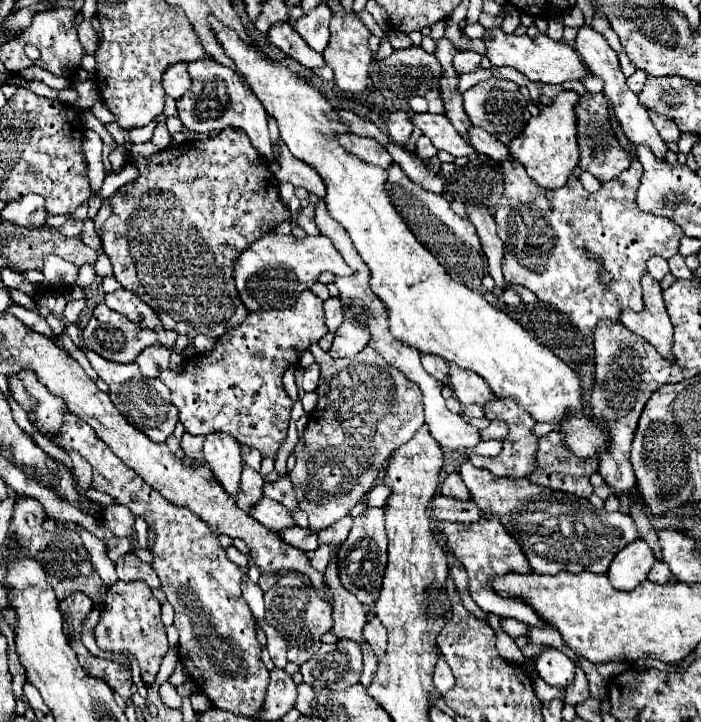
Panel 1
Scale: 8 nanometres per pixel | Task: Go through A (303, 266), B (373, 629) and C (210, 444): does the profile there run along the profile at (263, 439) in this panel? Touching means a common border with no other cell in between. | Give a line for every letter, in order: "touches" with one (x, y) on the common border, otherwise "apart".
A: touches (281, 309)
B: apart
C: touches (225, 432)

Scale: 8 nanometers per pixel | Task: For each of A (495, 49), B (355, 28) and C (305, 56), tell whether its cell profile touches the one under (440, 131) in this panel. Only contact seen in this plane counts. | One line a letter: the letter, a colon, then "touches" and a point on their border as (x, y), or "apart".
A: apart
B: apart
C: apart

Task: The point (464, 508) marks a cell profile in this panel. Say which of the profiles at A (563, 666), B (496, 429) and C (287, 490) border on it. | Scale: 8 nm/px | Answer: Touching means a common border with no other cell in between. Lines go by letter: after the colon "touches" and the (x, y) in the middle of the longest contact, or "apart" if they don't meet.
A: apart
B: apart
C: apart

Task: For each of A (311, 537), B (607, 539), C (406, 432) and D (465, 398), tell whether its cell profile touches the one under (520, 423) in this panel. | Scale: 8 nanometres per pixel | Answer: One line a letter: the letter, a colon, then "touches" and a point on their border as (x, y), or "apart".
A: apart
B: touches (492, 472)
C: apart
D: touches (488, 402)

